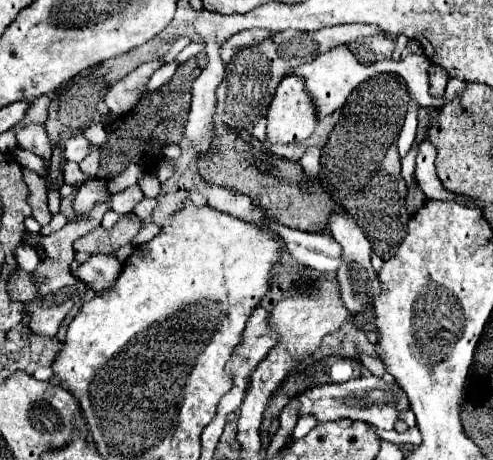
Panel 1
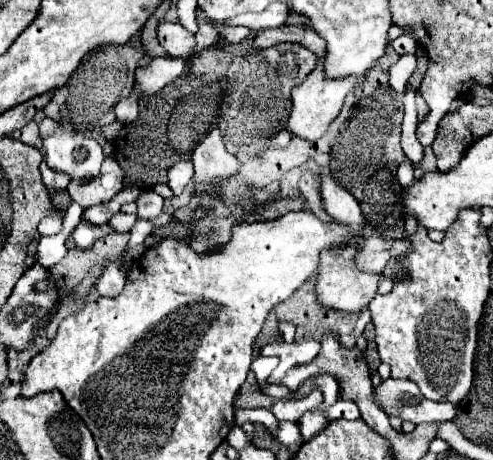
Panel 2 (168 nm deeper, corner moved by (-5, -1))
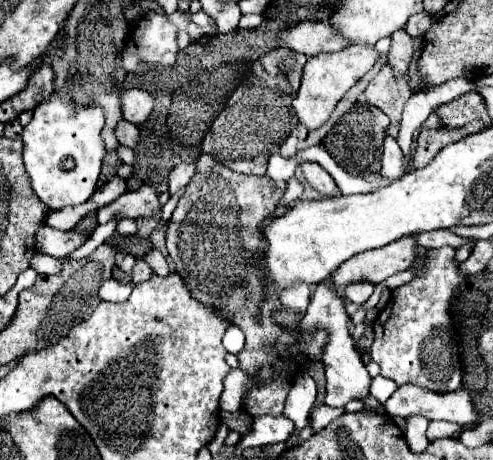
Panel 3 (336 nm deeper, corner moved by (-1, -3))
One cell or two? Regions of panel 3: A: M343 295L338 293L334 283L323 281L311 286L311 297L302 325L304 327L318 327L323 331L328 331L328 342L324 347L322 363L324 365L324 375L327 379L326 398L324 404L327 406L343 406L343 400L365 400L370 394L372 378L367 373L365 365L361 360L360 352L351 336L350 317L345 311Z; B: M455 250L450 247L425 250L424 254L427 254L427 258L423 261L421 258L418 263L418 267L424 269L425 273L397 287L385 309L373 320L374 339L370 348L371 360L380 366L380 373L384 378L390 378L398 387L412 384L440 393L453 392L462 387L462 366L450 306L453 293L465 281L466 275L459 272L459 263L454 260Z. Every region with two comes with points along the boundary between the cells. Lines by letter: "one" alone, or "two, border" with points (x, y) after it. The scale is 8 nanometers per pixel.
A: one
B: one

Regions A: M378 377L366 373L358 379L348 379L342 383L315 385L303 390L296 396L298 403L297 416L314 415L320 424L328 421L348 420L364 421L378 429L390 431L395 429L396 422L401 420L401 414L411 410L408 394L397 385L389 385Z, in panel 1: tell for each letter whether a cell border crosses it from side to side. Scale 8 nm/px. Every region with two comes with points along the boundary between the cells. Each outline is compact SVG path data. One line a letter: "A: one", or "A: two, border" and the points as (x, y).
A: one

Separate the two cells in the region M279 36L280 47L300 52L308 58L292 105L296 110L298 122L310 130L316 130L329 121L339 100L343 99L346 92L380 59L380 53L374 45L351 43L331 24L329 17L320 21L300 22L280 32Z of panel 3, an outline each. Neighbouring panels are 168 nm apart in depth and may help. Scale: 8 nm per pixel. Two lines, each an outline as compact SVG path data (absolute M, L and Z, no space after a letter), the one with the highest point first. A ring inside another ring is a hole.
M329 17L320 21L303 21L280 32L280 47L300 52L309 59L319 53L337 52L348 48L351 41L344 38L331 24Z
M351 43L348 48L337 52L319 53L307 60L301 84L292 105L296 110L298 122L310 130L320 128L329 121L336 104L346 96L346 92L360 80L375 62L380 59L379 51L374 45Z

